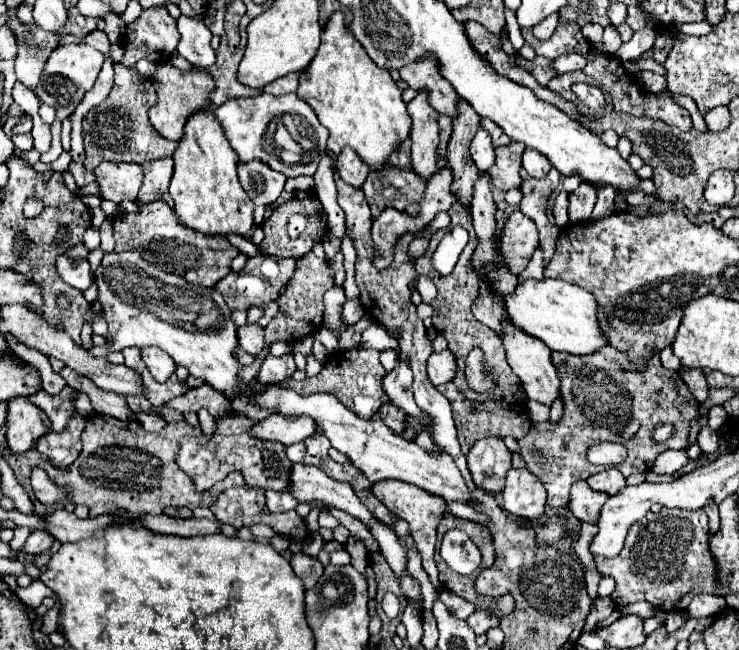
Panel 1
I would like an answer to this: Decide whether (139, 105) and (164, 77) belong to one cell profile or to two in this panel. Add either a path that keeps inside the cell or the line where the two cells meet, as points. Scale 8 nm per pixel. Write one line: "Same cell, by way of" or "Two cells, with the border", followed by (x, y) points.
Two cells, with the border (151, 78), (154, 81), (157, 94), (157, 102), (152, 104), (152, 107), (149, 109), (151, 125), (163, 137), (178, 142)

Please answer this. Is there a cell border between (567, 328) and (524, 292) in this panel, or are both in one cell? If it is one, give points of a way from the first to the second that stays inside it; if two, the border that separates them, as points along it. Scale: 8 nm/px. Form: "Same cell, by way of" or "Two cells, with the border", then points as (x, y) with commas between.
Same cell, by way of (547, 309)

